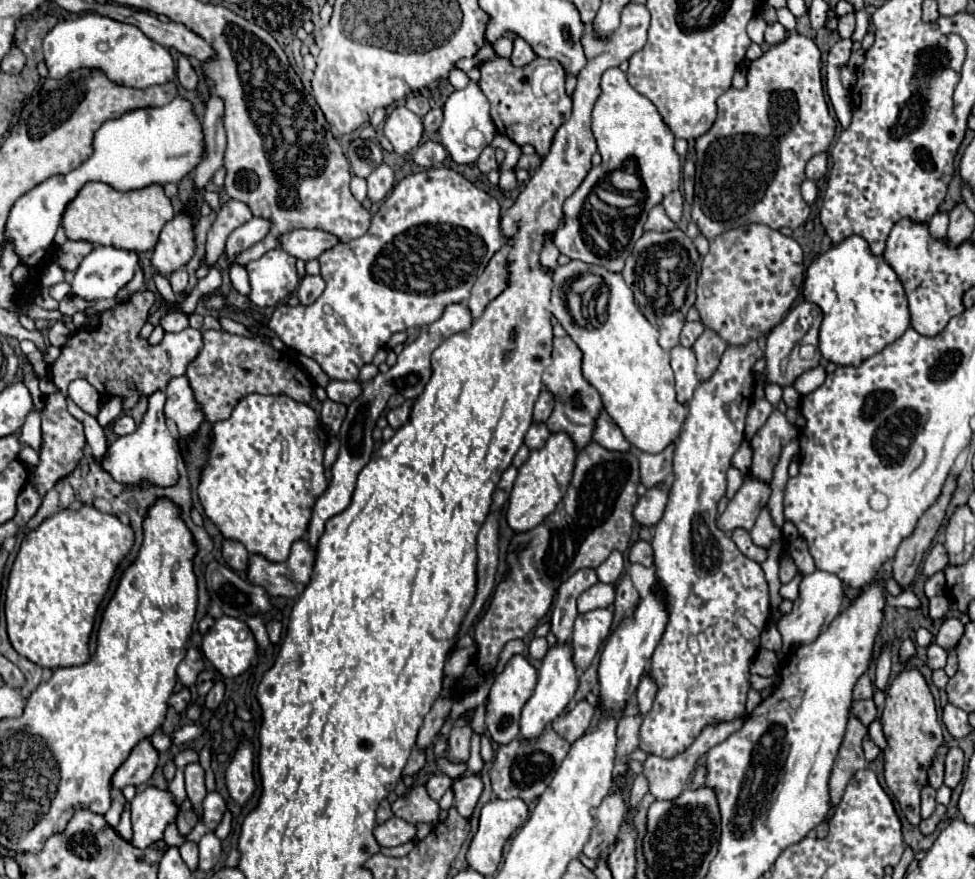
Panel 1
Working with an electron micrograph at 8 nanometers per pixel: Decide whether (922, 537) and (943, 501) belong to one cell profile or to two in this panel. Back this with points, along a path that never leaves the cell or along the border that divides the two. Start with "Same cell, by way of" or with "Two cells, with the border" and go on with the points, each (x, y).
Same cell, by way of (930, 520)

